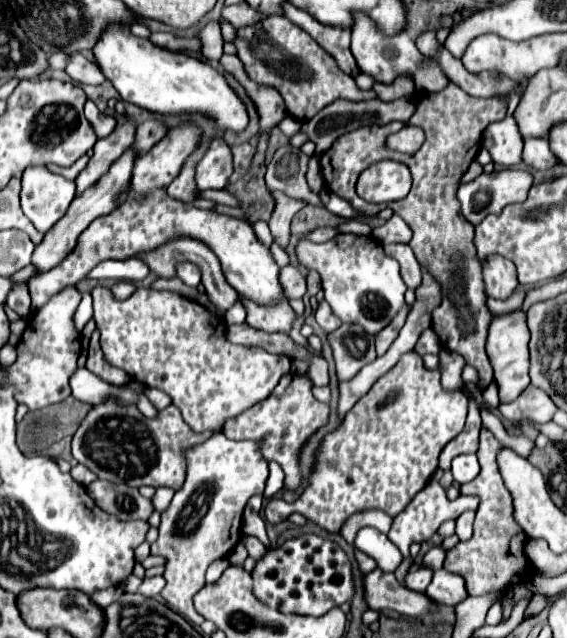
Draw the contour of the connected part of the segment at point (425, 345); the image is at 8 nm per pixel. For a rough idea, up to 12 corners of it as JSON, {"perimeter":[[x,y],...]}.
{"perimeter":[[433,329],[423,331],[413,351],[437,355],[441,351]]}

